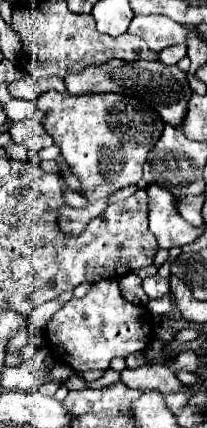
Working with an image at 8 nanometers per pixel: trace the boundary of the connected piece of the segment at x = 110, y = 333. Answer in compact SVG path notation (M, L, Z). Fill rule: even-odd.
M103 279L93 283L83 299L71 299L61 311L57 311L47 323L47 339L53 355L73 371L83 373L87 369L109 369L113 357L127 357L143 351L151 341L151 317L143 305L129 303L115 279Z

